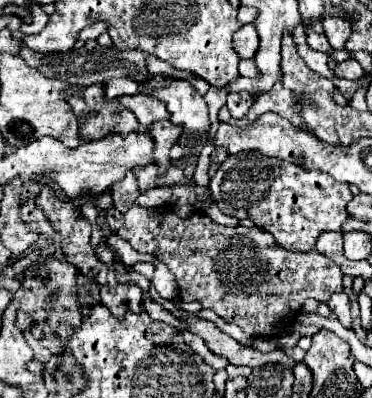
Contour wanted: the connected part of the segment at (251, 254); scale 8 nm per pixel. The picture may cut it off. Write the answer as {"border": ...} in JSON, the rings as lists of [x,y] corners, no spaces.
{"border":[[[131,205],[125,213],[125,223],[117,231],[117,235],[131,243],[131,247],[139,253],[153,253],[159,257],[161,263],[169,267],[175,275],[179,285],[179,299],[181,301],[199,301],[203,309],[215,311],[229,323],[239,325],[247,337],[271,337],[279,331],[283,319],[295,319],[297,311],[301,309],[303,301],[313,297],[317,301],[327,303],[329,295],[341,291],[341,271],[333,261],[317,253],[317,249],[309,253],[295,253],[287,251],[277,245],[275,237],[259,227],[225,227],[211,221],[201,211],[191,211],[187,217],[179,217],[171,205],[157,209],[157,215],[149,215],[151,209],[141,205]]]}

